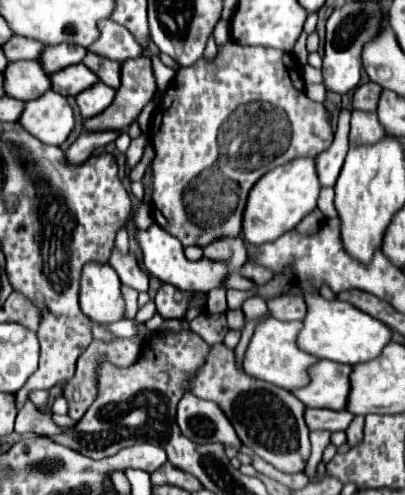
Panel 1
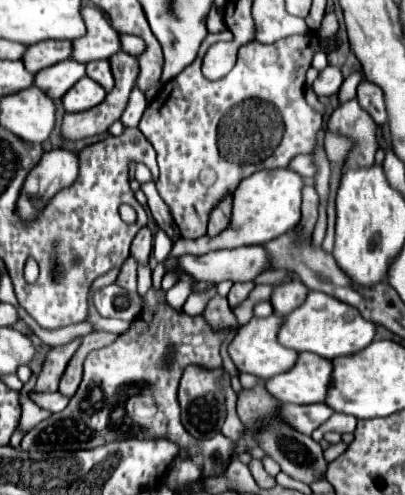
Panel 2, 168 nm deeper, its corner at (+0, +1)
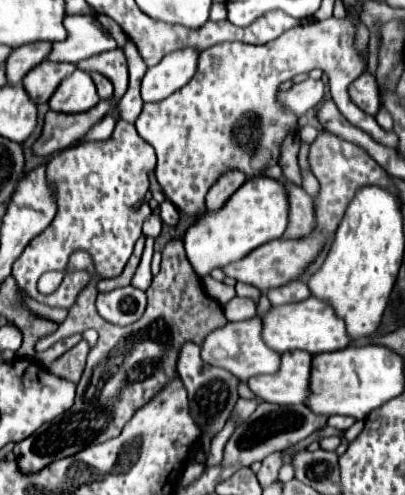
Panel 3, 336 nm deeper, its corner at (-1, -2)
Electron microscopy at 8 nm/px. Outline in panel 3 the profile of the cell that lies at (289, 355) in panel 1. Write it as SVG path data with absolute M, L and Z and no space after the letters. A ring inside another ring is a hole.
M259 317L239 321L239 323L227 323L227 327L221 327L219 331L213 331L211 335L207 335L207 339L201 347L201 357L209 365L223 367L223 369L231 371L241 381L247 381L255 375L277 373L279 363L281 363L281 353L273 351L271 347L267 347L263 343L261 331L263 331L263 321Z

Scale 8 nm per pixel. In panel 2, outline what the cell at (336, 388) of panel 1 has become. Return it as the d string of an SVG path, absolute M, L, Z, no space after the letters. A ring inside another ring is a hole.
M300 352L298 364L294 364L290 372L274 376L274 380L266 380L266 390L274 394L278 402L316 404L326 398L330 374L330 360L322 360L322 356L314 356L310 352Z

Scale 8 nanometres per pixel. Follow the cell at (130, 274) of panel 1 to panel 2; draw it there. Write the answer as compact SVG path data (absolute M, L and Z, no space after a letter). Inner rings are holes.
M144 226L140 228L140 232L136 234L134 242L132 242L132 248L130 248L130 254L136 256L136 260L142 264L142 262L148 262L148 256L152 252L152 244L154 244L154 234L152 234L152 228L150 226Z

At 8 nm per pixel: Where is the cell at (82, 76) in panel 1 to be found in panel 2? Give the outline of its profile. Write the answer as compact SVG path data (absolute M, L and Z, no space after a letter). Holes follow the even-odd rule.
M64 60L62 64L54 64L54 68L46 68L46 72L38 72L34 76L34 86L42 88L46 96L52 100L62 98L82 76L86 76L86 66L76 60Z

